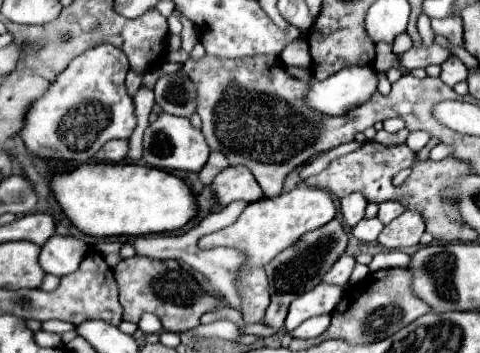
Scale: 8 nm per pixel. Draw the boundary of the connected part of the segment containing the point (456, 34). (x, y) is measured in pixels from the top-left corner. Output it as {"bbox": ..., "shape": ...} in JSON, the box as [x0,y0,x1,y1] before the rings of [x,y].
{"bbox":[431,16,463,46],"shape":[[[457,16],[443,18],[443,20],[433,18],[431,26],[433,26],[435,34],[443,34],[451,44],[463,46],[463,22],[461,22],[461,18],[457,18]]]}

